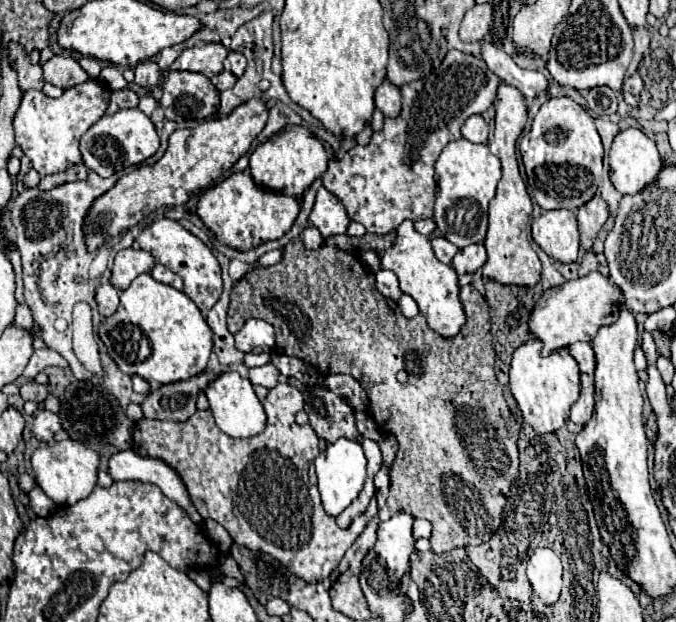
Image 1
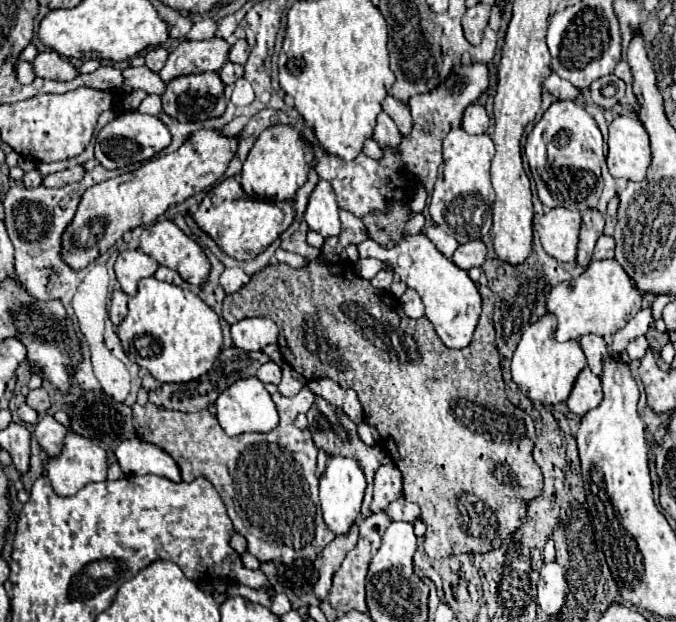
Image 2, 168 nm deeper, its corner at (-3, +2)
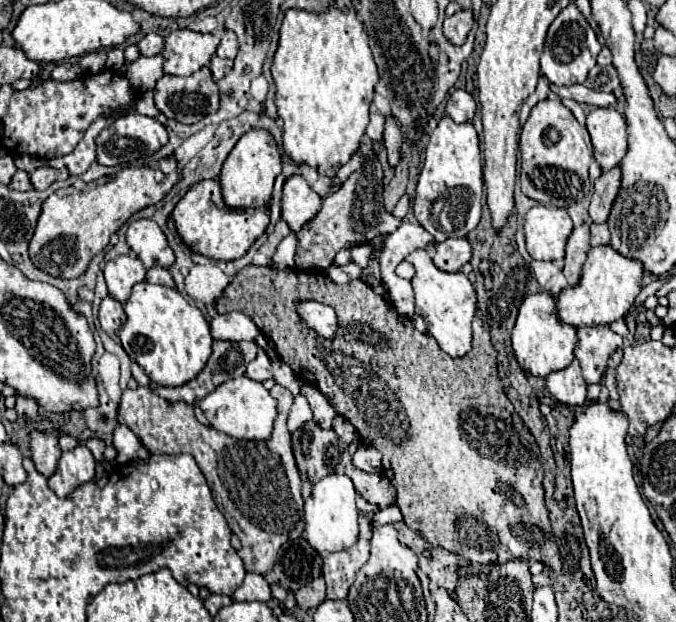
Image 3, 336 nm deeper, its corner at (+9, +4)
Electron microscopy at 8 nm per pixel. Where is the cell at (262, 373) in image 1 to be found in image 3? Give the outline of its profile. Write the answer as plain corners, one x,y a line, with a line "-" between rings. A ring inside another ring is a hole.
260,350
258,356
248,364
246,376
256,382
264,382
264,380
272,378
272,364
270,364
270,358
266,356
264,350

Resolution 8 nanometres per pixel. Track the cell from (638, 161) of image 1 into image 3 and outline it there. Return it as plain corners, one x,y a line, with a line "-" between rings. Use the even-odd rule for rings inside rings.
596,108
588,114
586,128
592,138
594,158
604,172
616,168
628,152
626,120
614,108

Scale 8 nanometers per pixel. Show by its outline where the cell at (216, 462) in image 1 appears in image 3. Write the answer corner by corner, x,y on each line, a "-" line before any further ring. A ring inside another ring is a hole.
274,384
270,394
276,398
278,416
268,440
232,440
228,434
216,432
196,420
194,408
188,404
168,404
152,396
150,388
124,390
118,422
126,424
150,450
158,456
190,454
200,466
212,490
216,506
222,510
230,530
240,538
242,548
238,556
244,560
248,572
266,574
272,570
278,550
288,540
300,538
304,532
304,500
300,494
300,470
292,454
292,440
286,428
286,416
294,404
288,388
-
220,494
220,500
218,500

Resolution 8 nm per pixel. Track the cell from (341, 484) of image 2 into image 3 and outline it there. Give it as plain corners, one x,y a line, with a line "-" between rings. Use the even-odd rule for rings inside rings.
328,474
312,486
312,496
304,504
306,518
306,540
318,552
338,552
356,542
358,536
358,508
356,490
348,476

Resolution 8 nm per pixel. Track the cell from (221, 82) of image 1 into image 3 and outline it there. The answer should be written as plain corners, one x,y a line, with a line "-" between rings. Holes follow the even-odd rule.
214,56
214,58
210,60
208,68
210,68
210,72
212,72
212,78
214,78
214,80
220,80
220,78
224,78
224,76
232,70
232,60

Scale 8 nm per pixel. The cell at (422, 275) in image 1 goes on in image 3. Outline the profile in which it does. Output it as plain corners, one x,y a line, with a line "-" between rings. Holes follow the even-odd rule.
414,250
406,258
416,270
412,282
416,296
416,314
424,318
428,332
436,338
438,346
450,356
464,356
472,346
472,318
476,312
476,292
462,272
440,270
426,250

